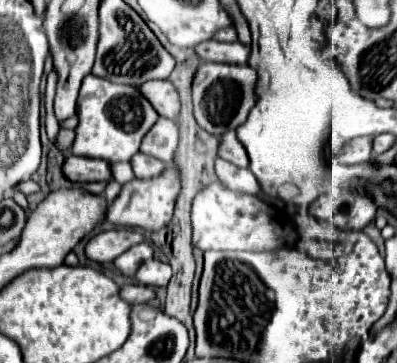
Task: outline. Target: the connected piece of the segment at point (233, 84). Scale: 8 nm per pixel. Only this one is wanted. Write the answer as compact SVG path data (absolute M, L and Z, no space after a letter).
M202 62L192 80L192 104L194 104L196 122L202 124L206 132L218 138L224 132L238 128L246 120L250 108L256 102L256 94L254 94L256 78L258 76L250 66Z

